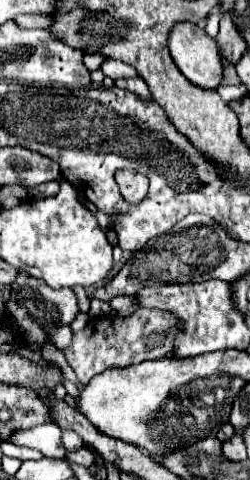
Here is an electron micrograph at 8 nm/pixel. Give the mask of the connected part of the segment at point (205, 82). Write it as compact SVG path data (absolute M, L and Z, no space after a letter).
M196 24L174 26L168 38L170 54L178 70L198 88L216 90L222 82L222 56L216 40Z

